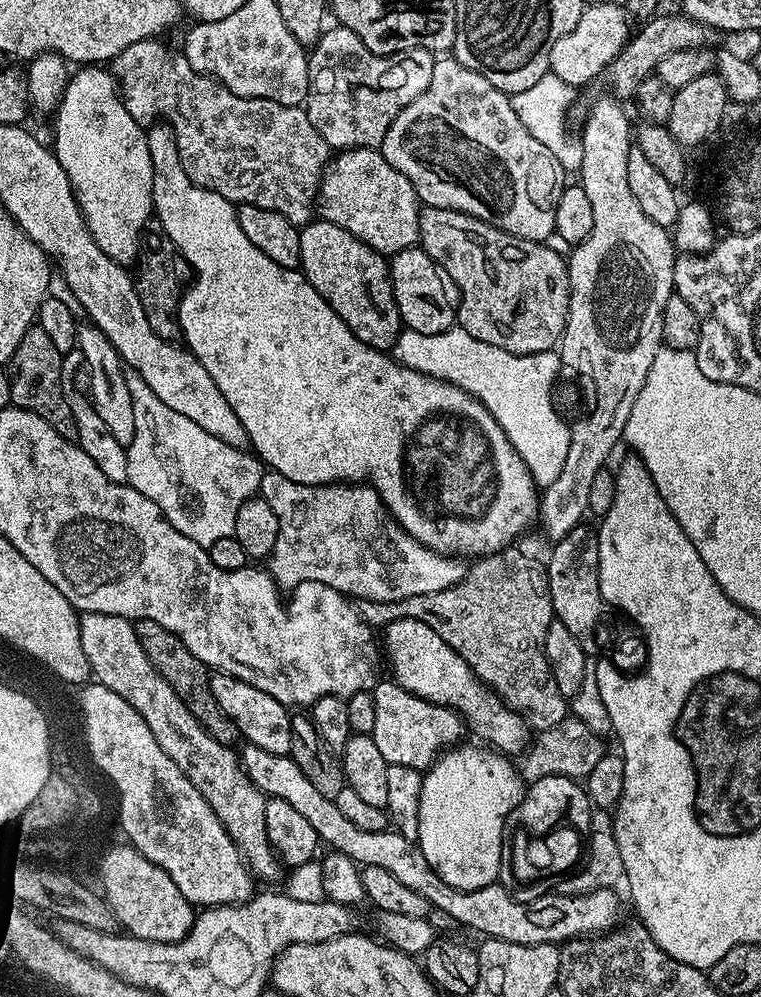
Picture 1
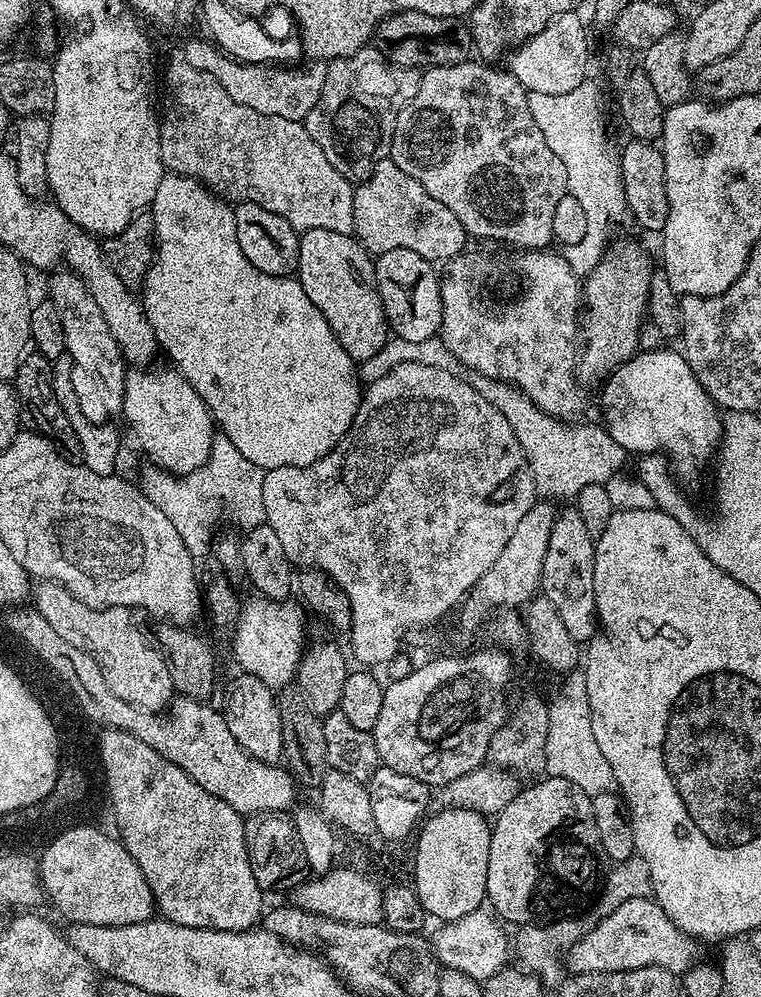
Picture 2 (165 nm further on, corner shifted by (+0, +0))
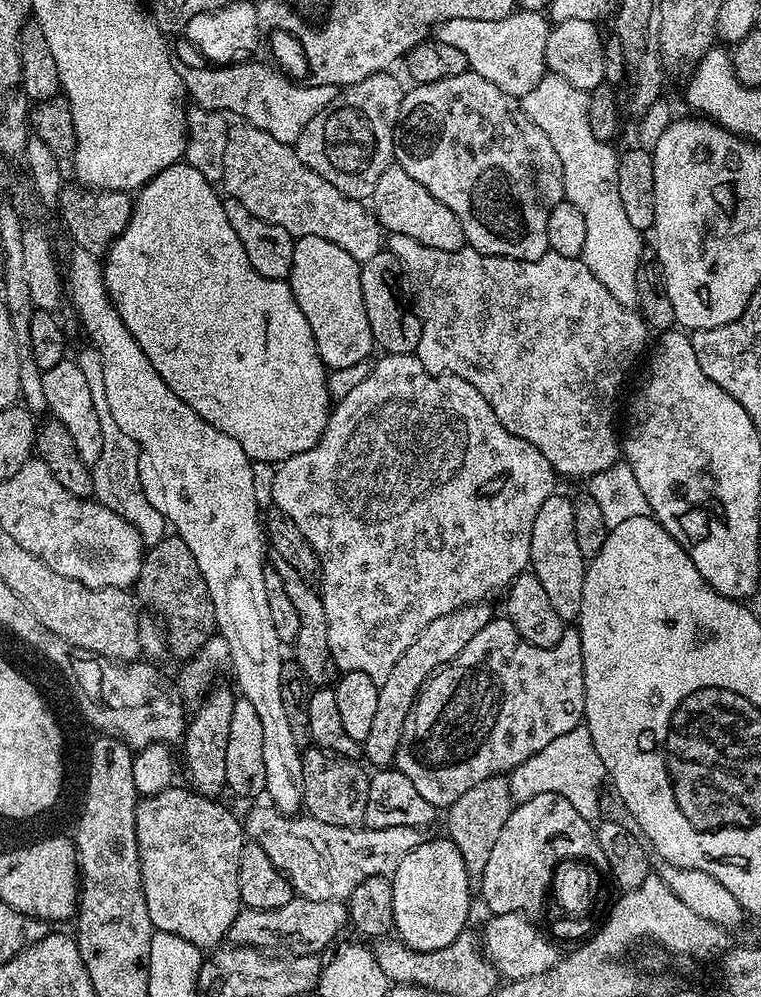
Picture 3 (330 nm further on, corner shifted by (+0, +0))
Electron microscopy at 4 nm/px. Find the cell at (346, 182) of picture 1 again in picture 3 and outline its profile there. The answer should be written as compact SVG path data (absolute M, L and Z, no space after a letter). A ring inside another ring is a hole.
M389 166L382 170L382 178L378 178L378 186L374 186L374 194L370 198L370 207L376 213L376 220L381 229L388 234L406 234L406 238L414 238L414 242L422 242L427 248L438 250L458 250L465 247L462 222L458 222L458 214L450 210L422 182L414 182L406 170L399 166Z

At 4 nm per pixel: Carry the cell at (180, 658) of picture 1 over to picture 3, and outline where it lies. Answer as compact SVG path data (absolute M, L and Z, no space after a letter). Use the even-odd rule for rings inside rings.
M165 534L160 541L145 551L144 565L134 585L134 596L141 605L153 608L155 619L163 627L167 637L167 651L176 655L180 662L187 661L203 648L204 643L212 639L217 631L214 618L214 602L210 602L210 590L206 590L206 582L202 578L202 570L198 570L198 562L194 562L194 554L190 554L190 546L182 542L175 534Z

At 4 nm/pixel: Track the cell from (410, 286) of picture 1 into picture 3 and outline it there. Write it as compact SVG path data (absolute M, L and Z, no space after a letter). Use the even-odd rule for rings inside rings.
M387 250L374 254L374 258L363 261L360 266L362 278L362 302L366 306L366 319L370 322L372 343L381 353L390 356L411 356L422 342L422 322L415 311L404 309L400 301L402 273L398 258Z

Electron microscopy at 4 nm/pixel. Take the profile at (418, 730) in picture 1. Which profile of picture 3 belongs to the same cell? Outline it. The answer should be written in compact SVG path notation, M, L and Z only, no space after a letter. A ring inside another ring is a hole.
M494 618L486 626L482 626L482 630L478 630L478 634L474 634L474 638L470 638L470 642L466 642L463 650L450 663L445 664L440 671L435 672L428 679L428 683L420 689L420 697L416 699L416 705L412 707L406 718L406 726L402 726L402 738L398 742L394 767L396 771L406 774L406 778L410 778L410 782L414 782L418 794L422 794L422 798L426 798L426 802L430 802L438 810L446 810L454 802L458 802L458 798L462 798L462 794L466 794L466 790L478 786L478 782L486 782L486 778L491 776L511 773L513 768L526 762L526 758L530 758L545 746L550 746L550 742L554 742L554 738L581 727L583 718L584 667L582 666L582 642L579 631L565 631L564 637L557 644L543 648L526 642L526 638L522 638L518 634L518 630L514 630L514 626L506 618Z

